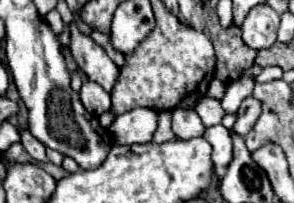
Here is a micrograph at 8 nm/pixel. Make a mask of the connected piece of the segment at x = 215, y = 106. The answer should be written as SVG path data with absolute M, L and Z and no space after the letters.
M202 97L198 103L196 103L196 113L200 115L200 119L202 119L202 123L206 125L206 127L212 127L212 125L218 125L220 121L222 121L222 117L226 115L224 113L224 109L220 107L220 101L218 99L214 99L214 97Z

